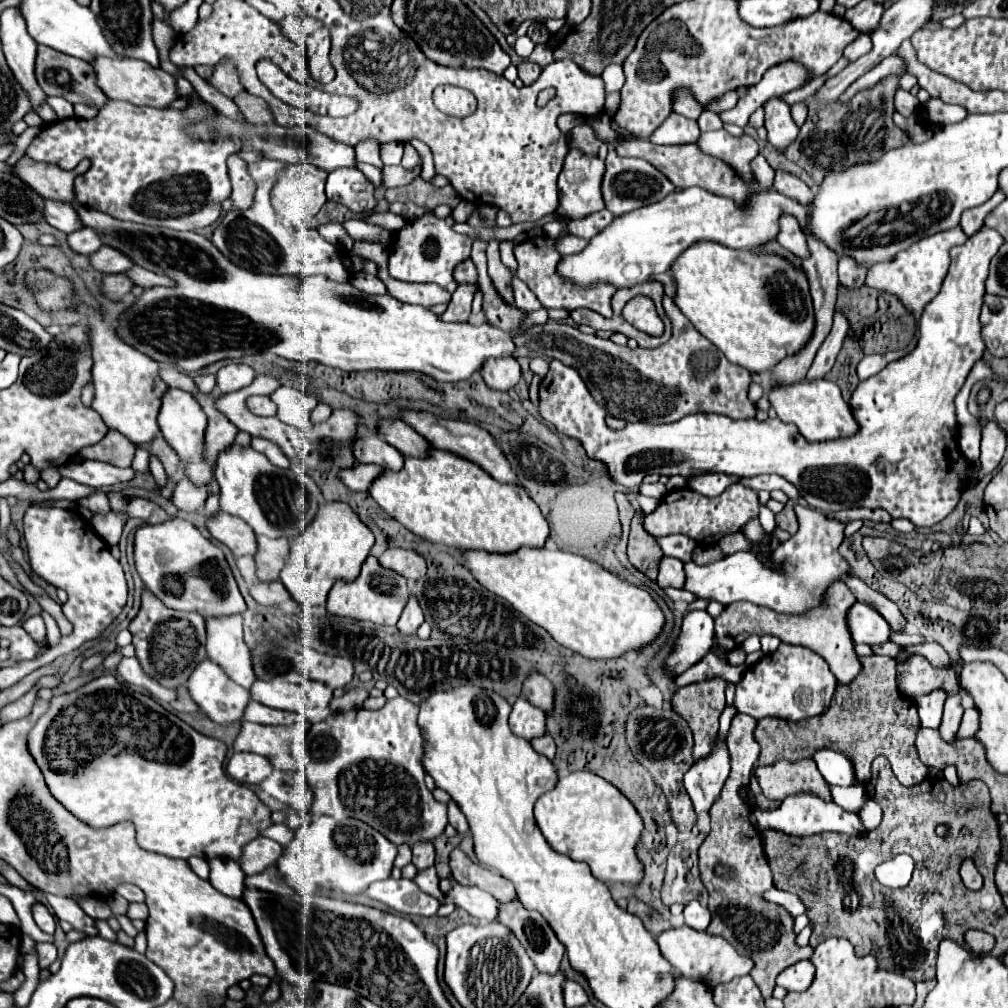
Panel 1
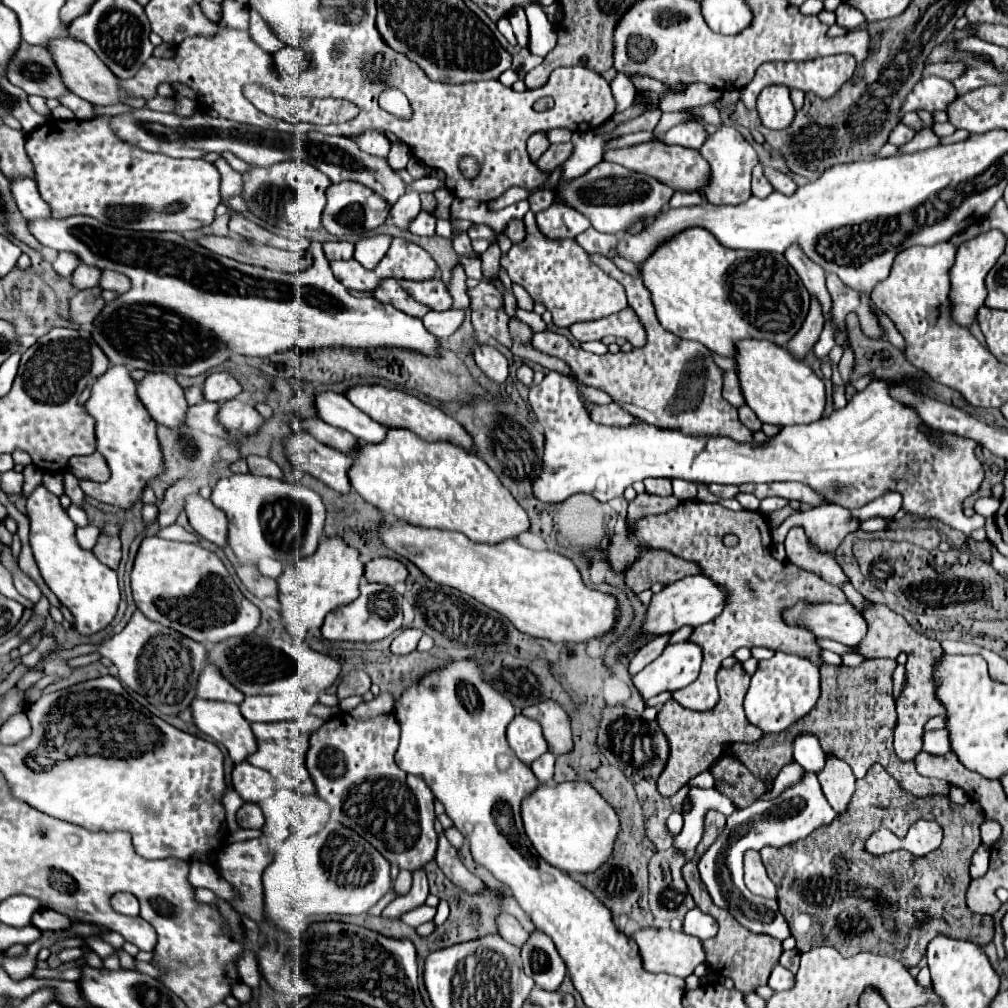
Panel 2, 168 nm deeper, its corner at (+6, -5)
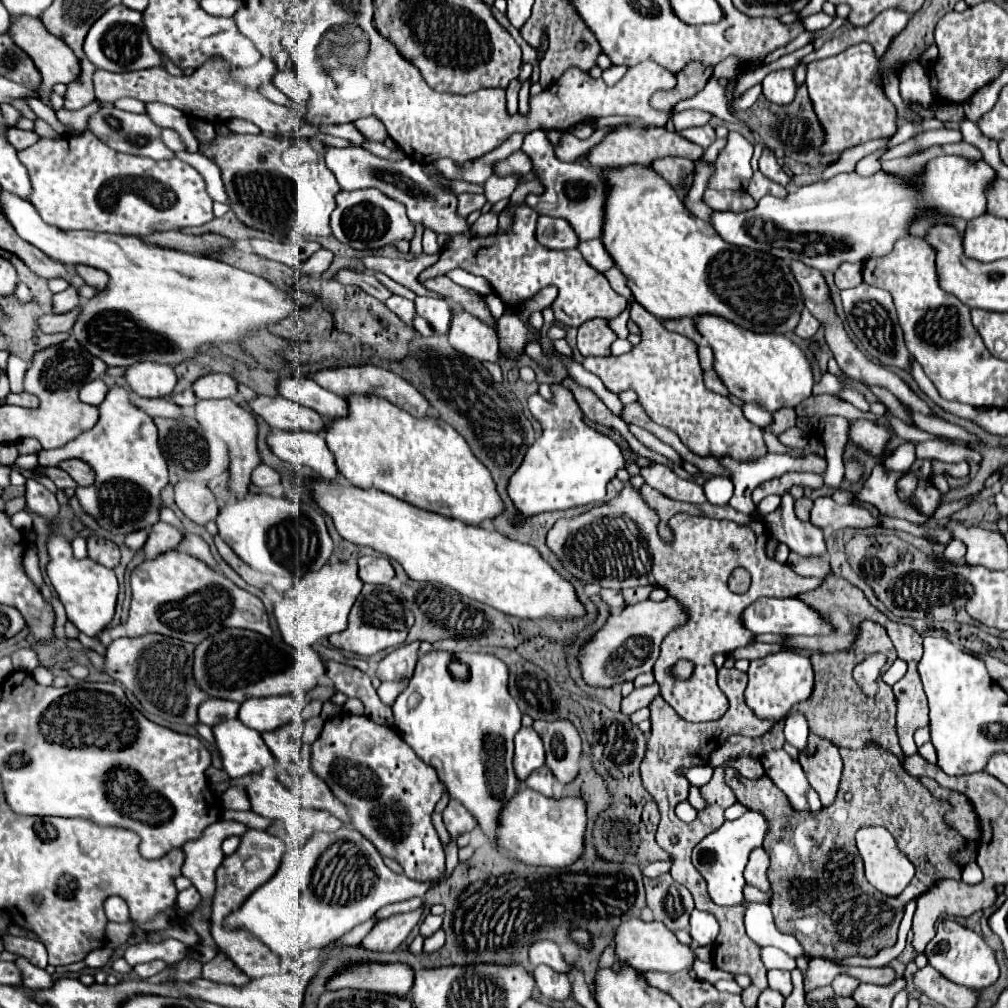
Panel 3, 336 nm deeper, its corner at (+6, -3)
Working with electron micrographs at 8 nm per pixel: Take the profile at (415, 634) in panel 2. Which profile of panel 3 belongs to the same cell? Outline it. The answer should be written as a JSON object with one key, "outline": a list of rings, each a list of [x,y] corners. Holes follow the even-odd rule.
{"outline":[[[418,642],[404,644],[390,652],[384,660],[380,660],[376,668],[376,676],[382,682],[394,682],[394,680],[410,680],[414,674],[414,666],[418,660]]]}

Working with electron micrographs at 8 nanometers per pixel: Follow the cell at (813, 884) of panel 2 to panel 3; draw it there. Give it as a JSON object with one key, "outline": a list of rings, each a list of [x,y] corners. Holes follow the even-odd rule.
{"outline":[[[868,744],[862,750],[838,750],[844,762],[838,796],[834,804],[818,812],[794,810],[782,790],[778,790],[766,776],[760,780],[744,780],[734,768],[728,768],[726,784],[734,790],[740,804],[766,816],[766,822],[770,824],[764,836],[764,848],[770,854],[770,908],[776,928],[792,934],[804,950],[814,956],[840,960],[848,956],[870,958],[876,956],[878,950],[896,944],[904,906],[912,898],[924,894],[942,878],[960,878],[962,870],[952,862],[950,854],[964,846],[966,840],[944,824],[942,816],[950,812],[946,802],[936,800],[916,778],[910,778],[892,752],[874,744]],[[846,792],[852,794],[850,802],[844,802]],[[806,818],[826,820],[828,824],[828,834],[820,844],[820,850],[810,858],[802,858],[796,852],[792,838],[796,826]],[[864,826],[886,826],[902,852],[916,866],[916,876],[900,896],[890,898],[864,878],[864,862],[854,840],[854,834]]]}

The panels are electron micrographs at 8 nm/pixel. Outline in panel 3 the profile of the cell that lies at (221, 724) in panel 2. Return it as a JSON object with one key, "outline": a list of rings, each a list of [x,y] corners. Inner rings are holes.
{"outline":[[[240,720],[222,722],[214,726],[212,732],[222,752],[224,770],[232,780],[258,774],[276,762],[270,750],[266,750],[260,734],[246,728]]]}

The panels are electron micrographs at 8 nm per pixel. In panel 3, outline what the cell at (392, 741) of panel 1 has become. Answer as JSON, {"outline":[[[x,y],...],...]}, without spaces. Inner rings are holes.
{"outline":[[[340,714],[326,720],[320,738],[312,744],[312,770],[330,786],[332,794],[348,808],[352,826],[368,838],[382,856],[396,860],[408,878],[420,882],[438,882],[444,876],[446,860],[442,842],[432,826],[432,812],[444,786],[434,768],[422,762],[394,728],[376,724],[366,716]]]}

